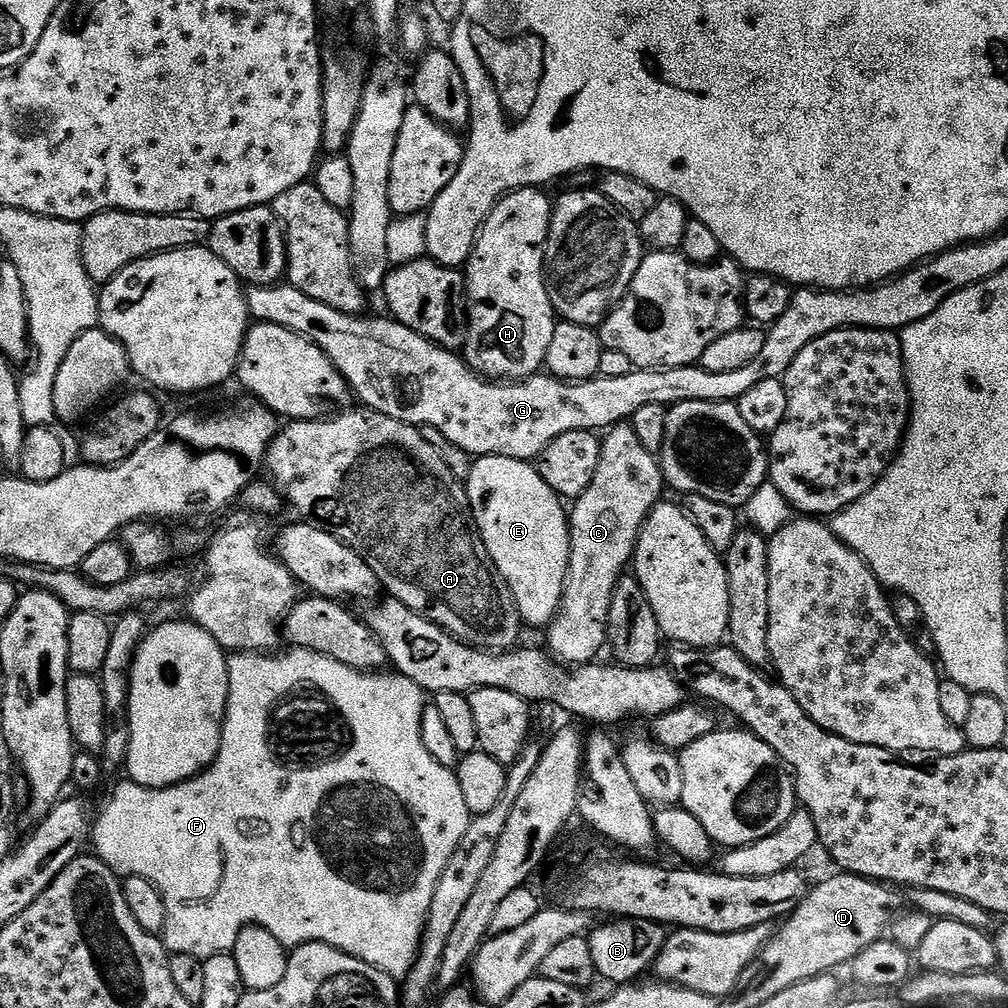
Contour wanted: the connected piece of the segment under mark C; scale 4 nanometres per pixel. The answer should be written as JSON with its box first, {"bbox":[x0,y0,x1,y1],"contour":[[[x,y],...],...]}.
{"bbox":[546,422,665,666],"contour":[[[621,422],[609,429],[600,441],[600,461],[598,470],[594,470],[594,482],[586,486],[586,490],[571,505],[568,517],[568,533],[570,534],[570,558],[566,570],[566,582],[562,590],[562,598],[554,618],[546,626],[548,632],[547,651],[552,660],[560,666],[579,666],[593,663],[600,651],[605,651],[608,643],[608,615],[610,614],[610,598],[614,586],[625,575],[624,568],[633,563],[636,555],[636,543],[640,528],[649,512],[661,503],[660,491],[665,491],[664,476],[660,472],[660,461],[653,453],[638,442],[631,425]]]}

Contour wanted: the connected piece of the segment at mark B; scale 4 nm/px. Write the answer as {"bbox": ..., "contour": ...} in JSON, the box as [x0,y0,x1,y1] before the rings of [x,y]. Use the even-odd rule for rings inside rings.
{"bbox":[587,918,669,986],"contour":[[[616,918],[611,922],[604,922],[601,928],[600,925],[593,927],[587,942],[590,955],[594,957],[597,977],[601,981],[609,980],[612,986],[628,986],[639,981],[639,976],[655,965],[668,938],[669,933],[663,924],[655,924],[649,920]]]}

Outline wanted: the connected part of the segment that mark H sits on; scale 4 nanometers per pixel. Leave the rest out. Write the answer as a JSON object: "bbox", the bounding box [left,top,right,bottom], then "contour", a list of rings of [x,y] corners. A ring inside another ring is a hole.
{"bbox":[462,188,558,382],"contour":[[[519,188],[516,192],[510,192],[507,196],[497,200],[496,207],[488,219],[484,221],[476,237],[476,244],[472,248],[472,254],[468,257],[466,265],[466,331],[462,336],[462,359],[477,376],[483,376],[493,382],[515,382],[525,380],[528,376],[537,375],[544,368],[546,350],[550,346],[550,337],[554,334],[558,317],[552,308],[548,297],[548,291],[544,285],[544,243],[548,240],[548,231],[552,221],[553,201],[548,200],[547,191],[540,188]]]}

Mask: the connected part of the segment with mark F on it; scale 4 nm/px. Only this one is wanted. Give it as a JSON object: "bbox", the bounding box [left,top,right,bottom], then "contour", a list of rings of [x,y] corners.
{"bbox":[94,647,473,982],"contour":[[[289,647],[289,648],[288,648],[288,649],[287,649],[287,651],[288,651],[288,652],[284,652],[284,651],[281,651],[281,652],[280,652],[280,653],[279,653],[279,654],[265,654],[265,653],[262,653],[262,652],[238,652],[238,653],[235,653],[235,654],[232,654],[232,655],[229,655],[229,656],[228,656],[228,705],[227,705],[227,706],[226,706],[226,710],[225,710],[225,711],[224,711],[224,725],[223,725],[223,726],[222,726],[222,742],[221,742],[221,743],[220,743],[220,749],[219,749],[219,750],[218,750],[218,754],[217,754],[217,755],[216,755],[216,757],[215,757],[215,758],[214,758],[214,762],[213,762],[213,763],[212,763],[212,766],[211,766],[211,768],[207,768],[207,770],[206,770],[206,771],[205,771],[205,772],[199,772],[199,774],[198,774],[198,775],[196,775],[196,776],[195,776],[195,777],[194,777],[194,778],[190,778],[190,779],[189,779],[189,780],[187,780],[187,781],[186,781],[186,782],[182,782],[182,783],[181,783],[181,784],[175,784],[175,785],[174,785],[174,786],[170,786],[170,787],[169,787],[169,788],[147,788],[147,787],[146,787],[146,786],[138,786],[138,785],[137,785],[137,784],[136,784],[136,783],[134,783],[134,781],[133,781],[133,780],[129,780],[129,779],[127,779],[127,778],[124,778],[124,779],[121,779],[121,780],[122,780],[122,782],[121,782],[121,784],[120,784],[120,785],[118,785],[118,786],[117,786],[117,788],[116,788],[116,789],[114,789],[114,790],[113,790],[113,792],[112,792],[112,801],[110,801],[110,802],[109,802],[109,804],[108,804],[108,805],[106,805],[106,806],[105,806],[105,808],[104,808],[104,809],[102,809],[102,810],[101,810],[101,812],[100,812],[100,817],[98,817],[98,818],[97,818],[97,820],[96,820],[96,817],[95,817],[95,820],[94,820],[94,852],[95,852],[95,855],[97,855],[97,856],[99,856],[99,857],[100,857],[100,861],[102,861],[102,862],[103,862],[103,863],[104,863],[104,864],[105,864],[105,865],[106,865],[106,866],[110,866],[110,870],[111,870],[111,871],[112,871],[112,872],[115,872],[115,873],[116,873],[116,875],[117,875],[117,876],[119,876],[119,877],[121,877],[121,878],[127,878],[127,877],[129,877],[129,876],[137,876],[137,877],[138,877],[138,878],[146,878],[146,882],[150,882],[150,883],[151,883],[151,884],[152,884],[152,885],[153,885],[153,886],[154,886],[154,887],[156,887],[156,889],[157,889],[157,890],[158,890],[158,891],[160,891],[160,893],[161,893],[161,894],[162,894],[162,898],[163,898],[163,899],[164,899],[164,901],[165,901],[165,902],[166,902],[166,926],[165,926],[165,927],[164,927],[164,931],[163,931],[163,933],[162,933],[162,939],[163,939],[163,942],[164,942],[164,947],[165,947],[165,948],[167,948],[167,949],[168,949],[168,951],[169,951],[169,953],[172,953],[172,954],[190,954],[190,955],[191,955],[191,956],[193,956],[193,957],[194,957],[194,958],[198,958],[198,959],[199,959],[199,960],[203,960],[203,961],[206,961],[206,960],[208,960],[208,959],[209,959],[209,958],[211,958],[211,956],[217,956],[217,954],[218,954],[218,953],[220,953],[220,952],[227,952],[227,953],[231,953],[231,951],[232,951],[232,947],[233,947],[233,946],[234,946],[234,942],[238,942],[238,934],[239,934],[239,933],[240,933],[240,931],[241,931],[241,930],[243,930],[243,928],[246,928],[246,927],[249,927],[249,926],[255,926],[255,927],[257,927],[257,928],[265,928],[265,929],[266,929],[266,930],[270,930],[270,934],[274,934],[274,938],[278,938],[278,942],[282,942],[282,943],[283,943],[283,944],[284,944],[284,947],[285,947],[285,948],[287,948],[287,949],[289,949],[289,950],[291,950],[291,949],[293,949],[293,948],[297,948],[297,947],[298,947],[298,946],[302,946],[302,945],[303,945],[303,944],[309,944],[309,943],[310,943],[310,942],[322,942],[322,943],[323,943],[323,944],[325,944],[325,945],[326,945],[326,946],[334,946],[334,947],[335,947],[335,948],[337,948],[337,949],[338,949],[338,950],[342,950],[342,951],[343,951],[343,952],[345,952],[345,953],[346,953],[346,954],[350,954],[350,955],[351,955],[351,956],[353,956],[353,957],[354,957],[354,958],[358,958],[358,959],[359,959],[359,960],[361,960],[361,961],[362,961],[362,962],[366,962],[366,963],[367,963],[367,964],[369,964],[369,965],[370,965],[370,966],[374,966],[374,967],[375,967],[375,968],[377,968],[377,969],[378,969],[378,970],[382,970],[382,971],[383,971],[383,972],[385,972],[385,974],[387,974],[387,975],[388,975],[388,976],[390,976],[390,977],[392,977],[392,979],[393,979],[393,980],[395,980],[395,981],[397,981],[397,982],[403,982],[403,981],[404,981],[404,979],[405,979],[405,978],[407,978],[407,977],[408,977],[408,975],[409,975],[409,974],[410,974],[410,970],[411,970],[411,969],[412,969],[412,967],[413,967],[413,966],[414,966],[414,962],[415,962],[415,961],[416,961],[416,951],[417,951],[417,950],[418,950],[418,949],[420,949],[420,939],[421,939],[421,938],[422,938],[422,934],[423,934],[423,933],[424,933],[424,923],[425,923],[425,922],[426,922],[426,918],[427,918],[427,917],[428,917],[428,911],[429,911],[429,910],[430,910],[430,902],[434,902],[434,890],[435,890],[435,889],[436,889],[436,887],[437,887],[437,886],[438,886],[438,878],[442,878],[442,870],[446,870],[446,862],[450,862],[450,858],[451,858],[451,857],[452,857],[452,855],[453,855],[453,854],[454,854],[454,850],[455,850],[455,849],[456,849],[456,847],[457,847],[457,846],[458,846],[458,842],[462,842],[462,834],[466,834],[466,826],[467,826],[467,825],[468,825],[468,824],[469,824],[469,822],[471,822],[471,820],[472,820],[472,817],[473,817],[473,815],[472,815],[472,813],[471,813],[471,812],[469,812],[469,811],[468,811],[468,807],[467,807],[467,806],[466,806],[466,798],[462,798],[462,786],[461,786],[461,785],[460,785],[460,783],[459,783],[459,782],[458,782],[458,778],[457,778],[457,777],[456,777],[456,774],[455,774],[455,771],[453,771],[453,769],[450,769],[450,768],[447,768],[447,767],[446,767],[446,766],[438,766],[438,762],[434,762],[434,758],[433,758],[433,757],[432,757],[432,756],[431,756],[431,755],[430,755],[430,754],[429,754],[429,752],[428,752],[428,751],[426,751],[426,745],[425,745],[425,744],[424,744],[424,743],[422,743],[422,714],[423,714],[423,713],[424,713],[424,705],[425,705],[425,703],[426,703],[426,693],[425,693],[425,691],[424,691],[424,689],[423,689],[423,688],[419,688],[419,686],[417,686],[417,684],[415,684],[415,683],[414,683],[414,682],[410,682],[410,678],[406,678],[406,677],[405,677],[405,676],[401,676],[401,675],[399,675],[399,674],[391,674],[391,675],[392,675],[392,676],[384,676],[384,675],[388,675],[388,674],[381,674],[381,673],[380,673],[380,672],[359,672],[359,671],[358,671],[358,670],[354,670],[354,669],[353,669],[353,668],[351,668],[351,667],[350,667],[350,666],[342,666],[342,662],[334,662],[334,658],[326,658],[326,657],[325,657],[325,656],[323,656],[323,655],[322,655],[322,654],[318,654],[318,653],[317,653],[317,652],[315,652],[315,651],[314,651],[314,650],[306,650],[306,649],[305,649],[305,648],[294,648],[294,647]]]}

